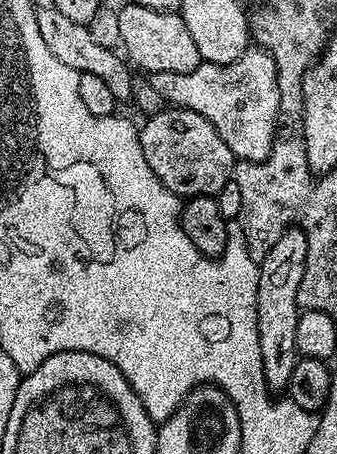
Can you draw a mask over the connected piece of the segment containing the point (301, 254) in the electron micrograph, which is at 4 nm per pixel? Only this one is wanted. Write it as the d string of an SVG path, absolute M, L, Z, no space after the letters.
M291 228L282 233L276 244L272 244L258 267L260 360L266 385L274 392L282 392L289 387L292 368L296 368L300 357L296 348L296 320L300 313L296 292L300 292L300 280L304 280L307 256L306 233L300 228Z

